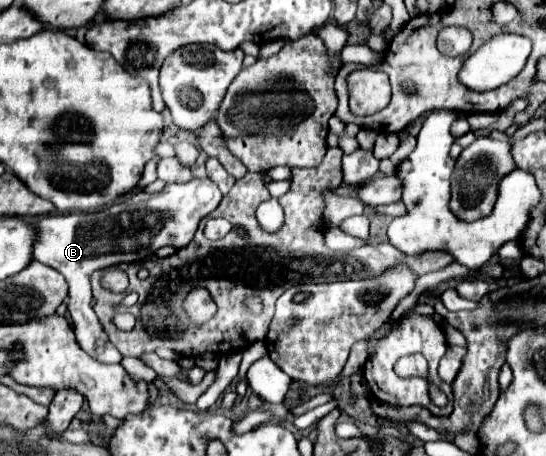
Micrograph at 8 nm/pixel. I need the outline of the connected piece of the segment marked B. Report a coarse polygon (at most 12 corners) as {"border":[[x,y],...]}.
{"border":[[209,178],[135,190],[105,210],[35,224],[35,260],[69,284],[89,356],[123,358],[89,276],[187,246],[223,194]]}

